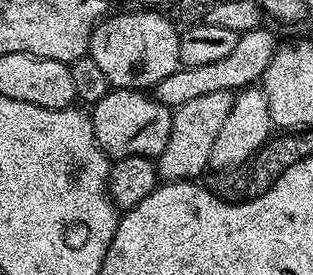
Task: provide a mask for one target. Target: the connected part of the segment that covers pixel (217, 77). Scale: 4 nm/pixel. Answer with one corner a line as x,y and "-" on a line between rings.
267,27
241,33
238,47
234,47
230,55
210,63
207,67
175,69
169,77
162,79
154,87
155,100
175,111
182,107
182,103
190,103
190,99
198,99
202,95
214,95
214,91
232,93
255,86
263,78
266,67
270,67
270,59
276,53
277,48
278,40
276,41
275,35

